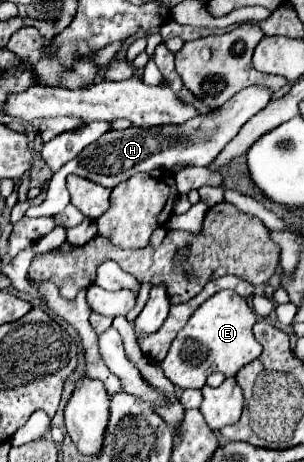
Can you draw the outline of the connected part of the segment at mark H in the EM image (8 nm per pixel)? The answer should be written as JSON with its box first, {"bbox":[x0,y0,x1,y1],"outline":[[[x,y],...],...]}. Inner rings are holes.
{"bbox":[25,85,272,218],"outline":[[[264,85],[246,87],[236,93],[230,101],[226,101],[216,111],[206,115],[198,115],[182,125],[158,125],[158,127],[128,127],[122,131],[108,131],[98,141],[88,145],[78,157],[68,161],[66,165],[53,174],[47,189],[45,201],[39,206],[30,206],[25,216],[36,218],[54,216],[60,213],[70,203],[70,195],[65,190],[65,178],[74,173],[86,177],[98,185],[106,185],[106,189],[114,189],[122,181],[128,181],[134,173],[146,173],[152,169],[172,169],[174,165],[210,165],[212,159],[234,139],[240,127],[258,111],[262,111],[272,99],[272,91]]]}

